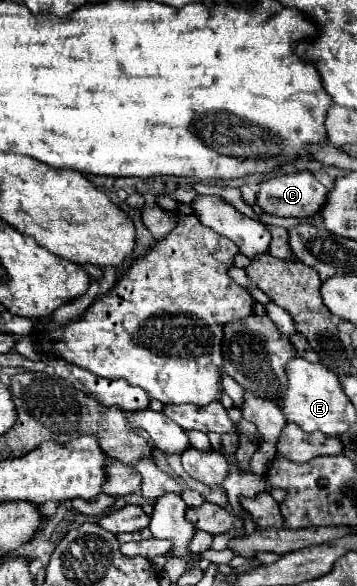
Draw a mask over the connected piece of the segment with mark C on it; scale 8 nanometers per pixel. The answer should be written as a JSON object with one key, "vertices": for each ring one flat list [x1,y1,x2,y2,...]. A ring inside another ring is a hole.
{"vertices":[[292,172,292,174,282,174,274,176,270,180,264,180,260,184,260,190,256,194,256,204,272,216,316,216,320,212,320,206,326,202,328,188,324,188,310,172]]}

